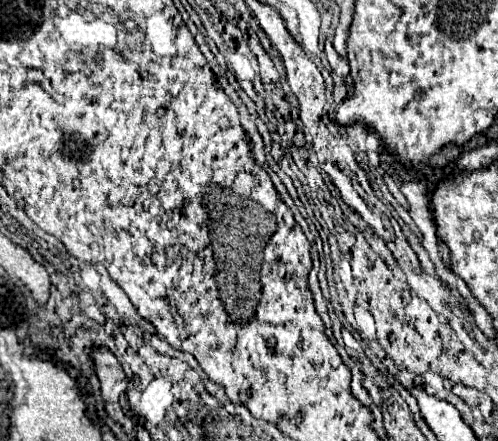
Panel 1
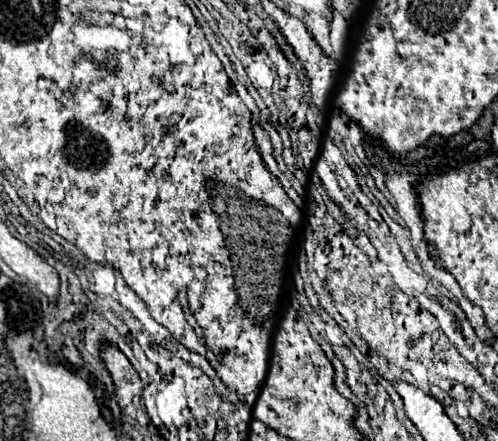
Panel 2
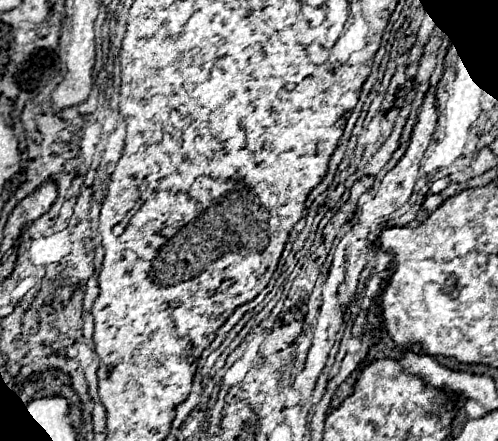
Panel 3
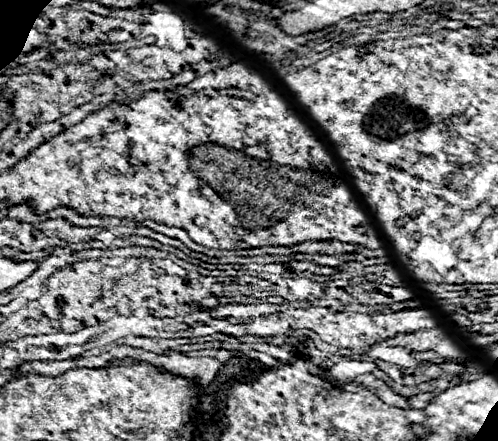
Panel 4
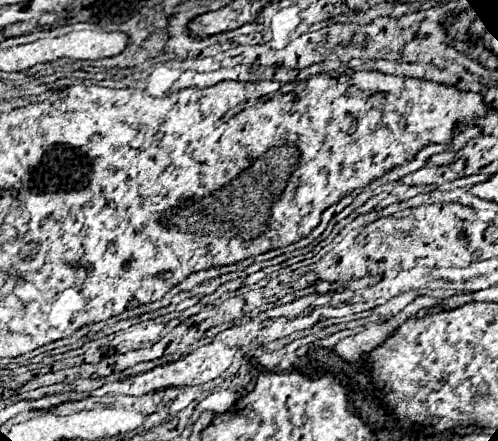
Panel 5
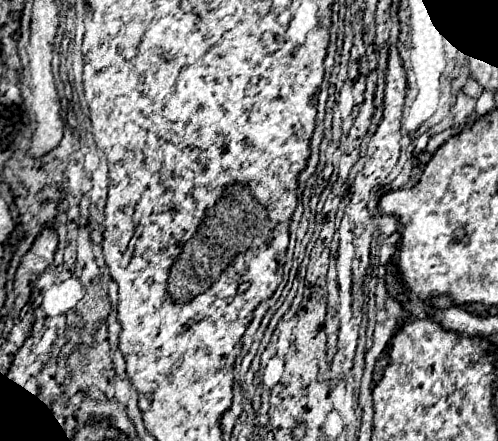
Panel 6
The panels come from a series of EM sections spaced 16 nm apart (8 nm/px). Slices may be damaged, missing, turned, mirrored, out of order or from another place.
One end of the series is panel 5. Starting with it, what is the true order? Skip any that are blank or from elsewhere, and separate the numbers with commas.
5, 4, 2, 1, 6, 3

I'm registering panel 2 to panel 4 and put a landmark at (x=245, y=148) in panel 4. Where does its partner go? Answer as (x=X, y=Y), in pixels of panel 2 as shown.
(x=228, y=273)

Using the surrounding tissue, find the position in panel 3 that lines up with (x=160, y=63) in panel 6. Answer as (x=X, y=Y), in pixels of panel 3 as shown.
(x=202, y=46)

